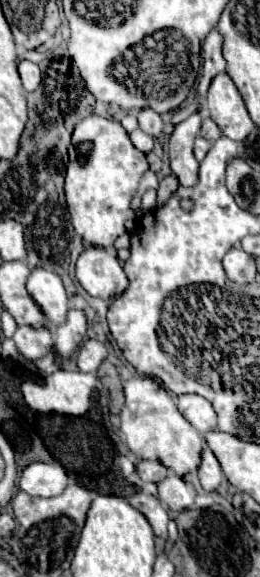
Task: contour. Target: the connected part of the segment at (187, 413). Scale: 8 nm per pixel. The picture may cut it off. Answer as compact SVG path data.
M183 394L177 398L179 412L201 432L217 428L217 414L209 400L205 400L199 394Z

